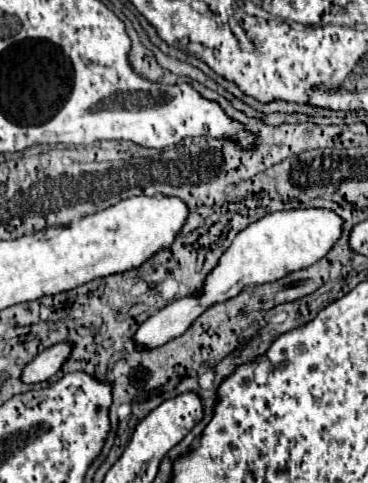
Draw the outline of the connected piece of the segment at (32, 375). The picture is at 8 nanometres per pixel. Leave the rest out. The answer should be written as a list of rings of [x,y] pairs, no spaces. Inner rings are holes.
[[[57,343],[57,347],[49,347],[39,353],[21,373],[23,383],[41,383],[59,371],[59,367],[69,357],[69,343]]]

